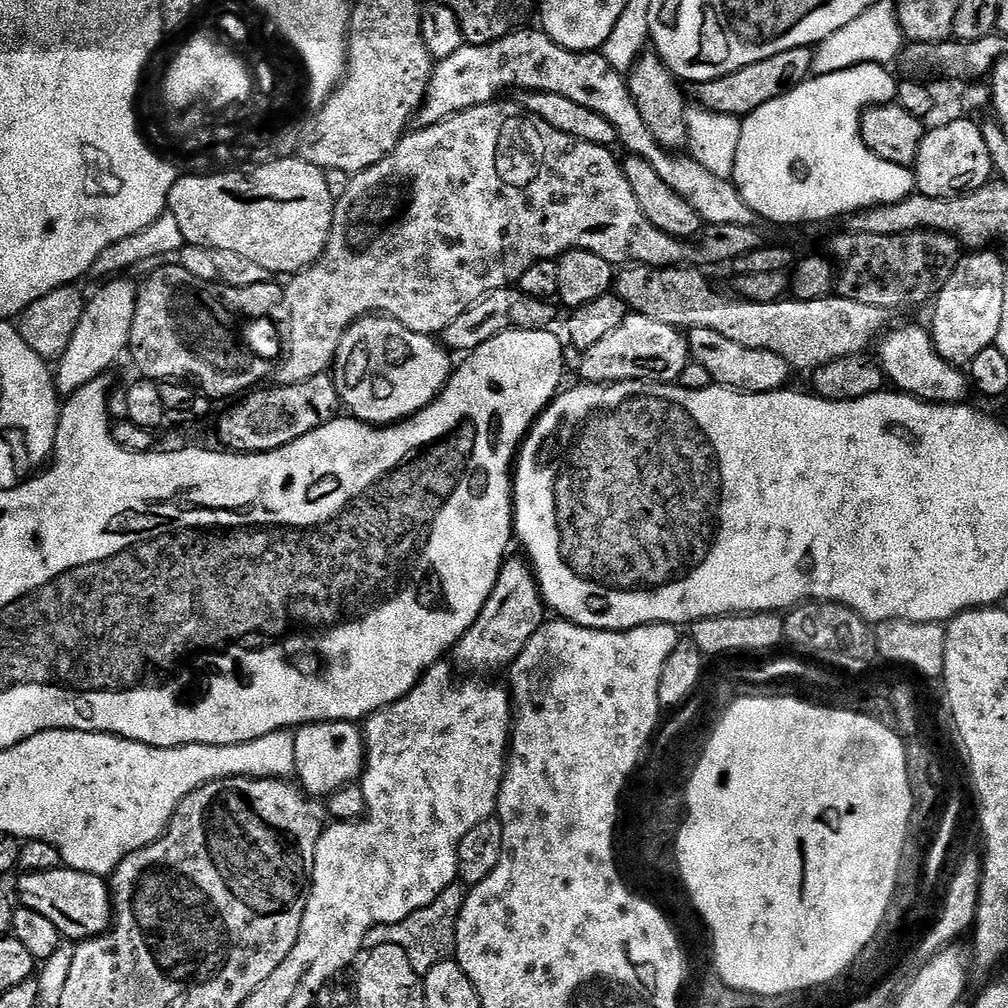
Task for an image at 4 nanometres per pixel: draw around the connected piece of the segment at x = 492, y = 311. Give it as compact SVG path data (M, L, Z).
M519 287L503 288L484 296L466 314L458 314L450 326L442 333L442 343L449 353L467 354L473 352L482 342L490 342L490 338L498 338L498 334L510 331L511 328L518 330L534 330L543 332L553 327L556 320L555 303L538 298L530 298L530 294L521 292Z

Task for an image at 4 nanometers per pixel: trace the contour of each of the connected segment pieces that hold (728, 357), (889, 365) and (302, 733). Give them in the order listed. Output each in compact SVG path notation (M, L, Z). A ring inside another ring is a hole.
M689 328L686 335L689 357L695 363L706 366L717 385L734 388L738 392L778 392L794 376L794 369L788 365L786 358L778 358L778 354L770 354L768 350L750 350L746 346L738 346L738 342L730 342L714 330Z
M908 324L905 328L895 328L878 344L878 363L884 370L887 383L895 391L905 396L916 396L919 400L927 400L930 404L958 404L969 399L969 377L965 373L963 376L960 373L963 371L957 365L940 357L927 327L919 328L916 324Z
M355 723L301 724L295 729L294 776L309 797L327 798L347 784L357 783L364 771L365 755L364 734Z

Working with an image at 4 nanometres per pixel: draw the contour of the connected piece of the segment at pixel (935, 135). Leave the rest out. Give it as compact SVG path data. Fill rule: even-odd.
M952 120L925 131L914 165L919 195L930 198L958 198L976 192L993 179L990 150L986 150L983 127L972 120Z

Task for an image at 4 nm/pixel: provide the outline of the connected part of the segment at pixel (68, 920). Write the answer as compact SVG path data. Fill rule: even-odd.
M61 866L58 870L30 872L19 878L15 892L18 900L20 895L19 903L54 922L65 941L92 940L112 927L112 897L105 877Z

